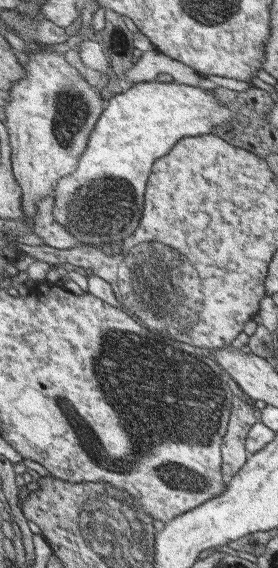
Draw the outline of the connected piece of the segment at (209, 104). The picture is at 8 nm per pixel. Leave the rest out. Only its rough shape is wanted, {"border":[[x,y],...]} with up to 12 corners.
{"border":[[158,81],[108,100],[55,220],[120,242],[153,162],[235,112],[213,90]]}

